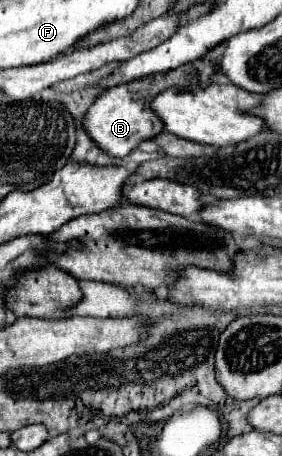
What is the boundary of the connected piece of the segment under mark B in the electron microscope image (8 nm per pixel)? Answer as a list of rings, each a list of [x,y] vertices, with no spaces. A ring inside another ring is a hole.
[[[206,57],[204,61],[194,61],[192,65],[184,65],[180,69],[174,69],[172,73],[164,73],[164,77],[146,77],[140,81],[124,83],[112,89],[106,89],[98,95],[98,99],[90,105],[90,109],[84,115],[84,131],[94,141],[98,149],[112,157],[126,157],[140,141],[156,137],[160,131],[164,131],[162,123],[154,113],[146,113],[150,99],[160,93],[166,87],[190,87],[190,85],[208,85],[212,73],[216,71],[214,63]]]

